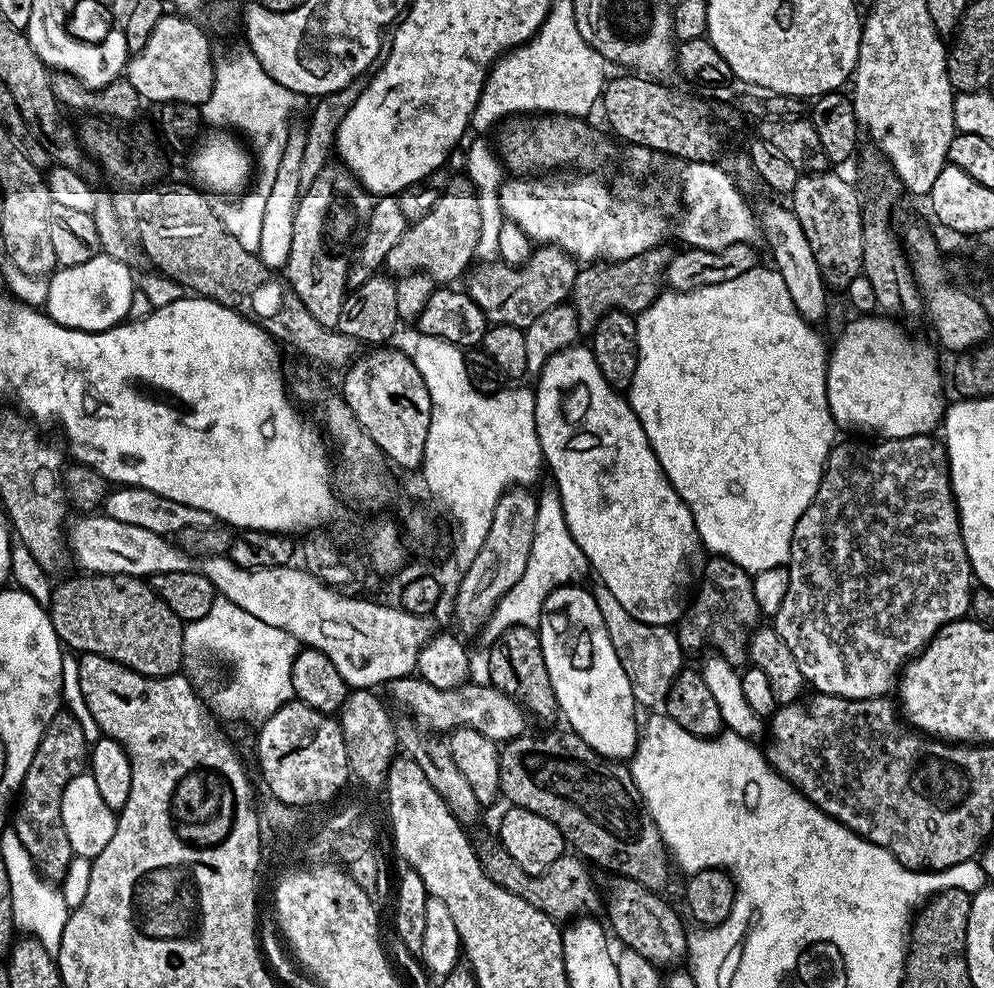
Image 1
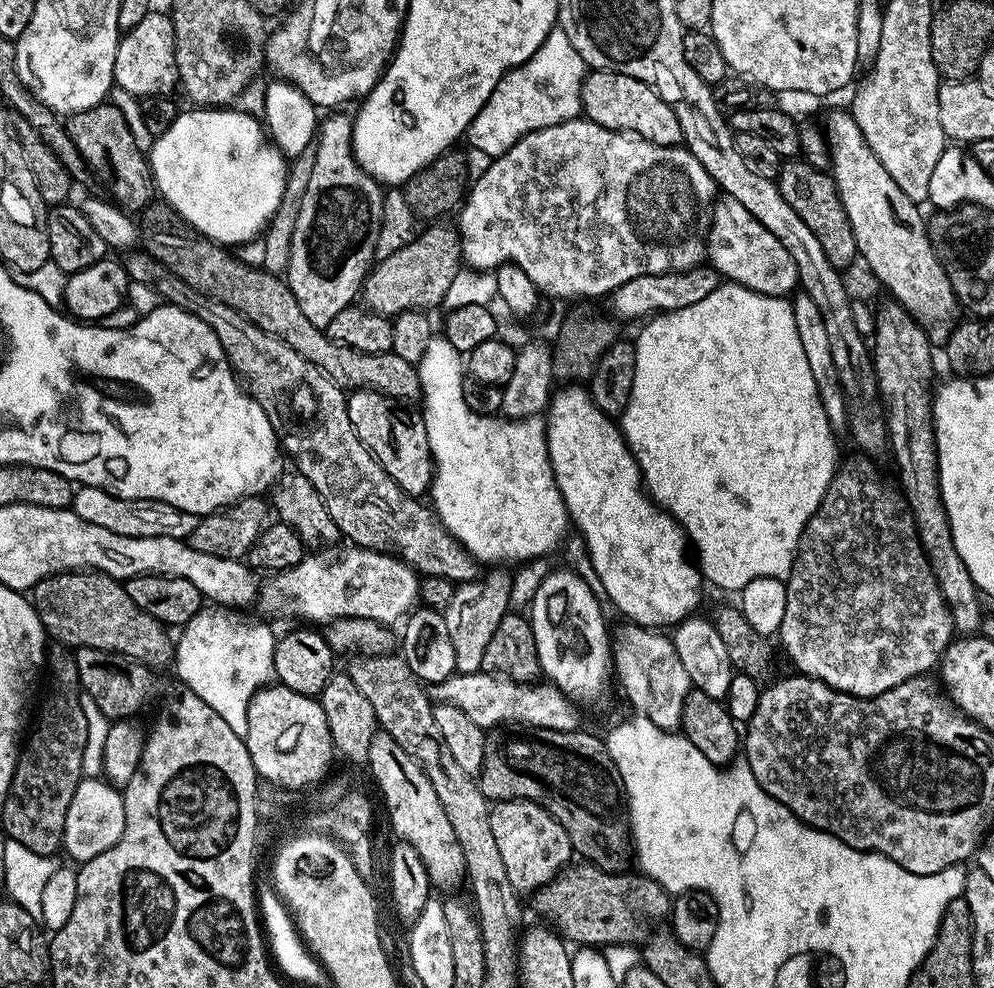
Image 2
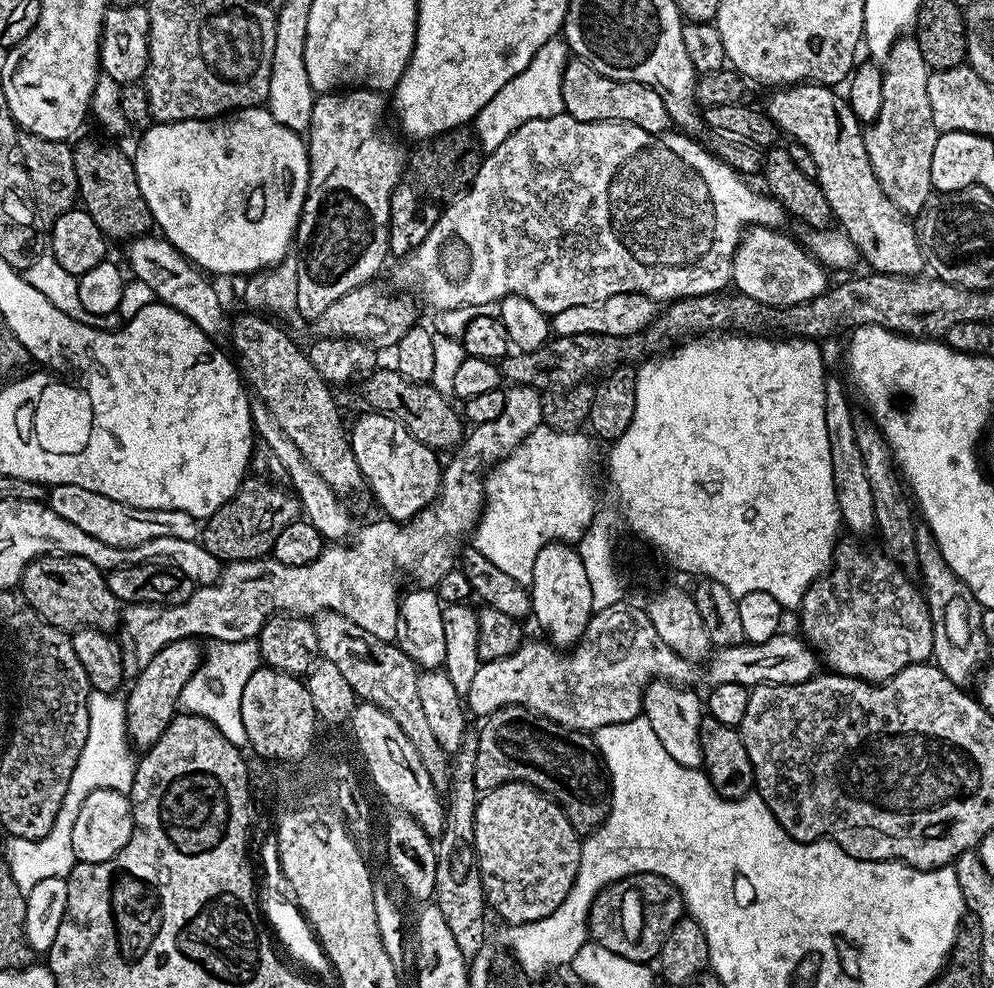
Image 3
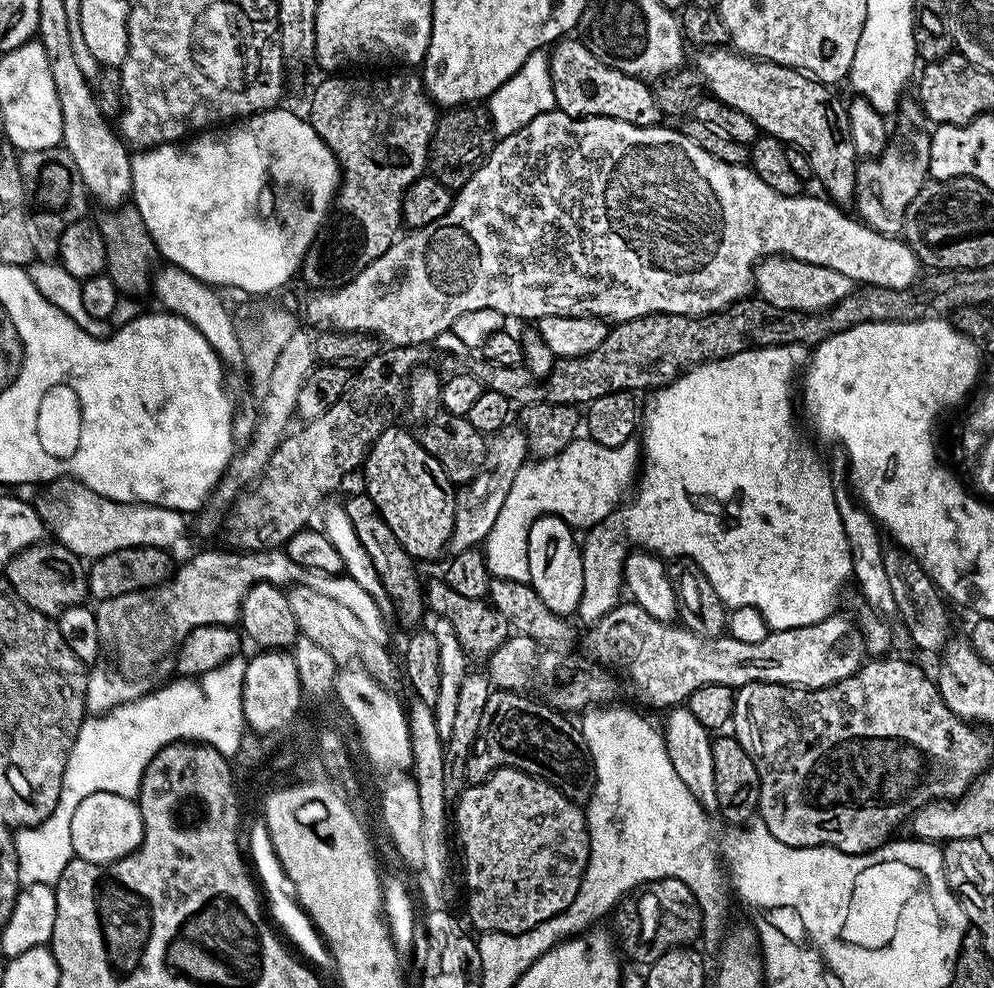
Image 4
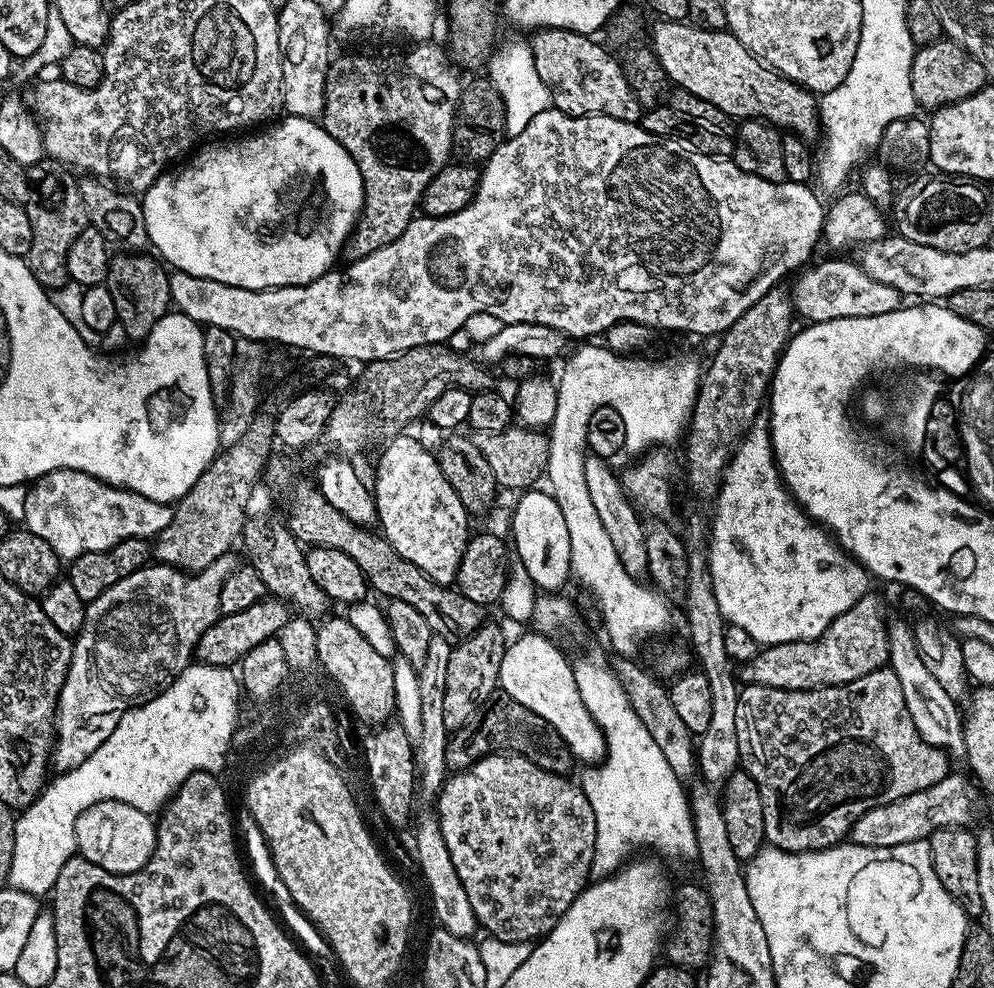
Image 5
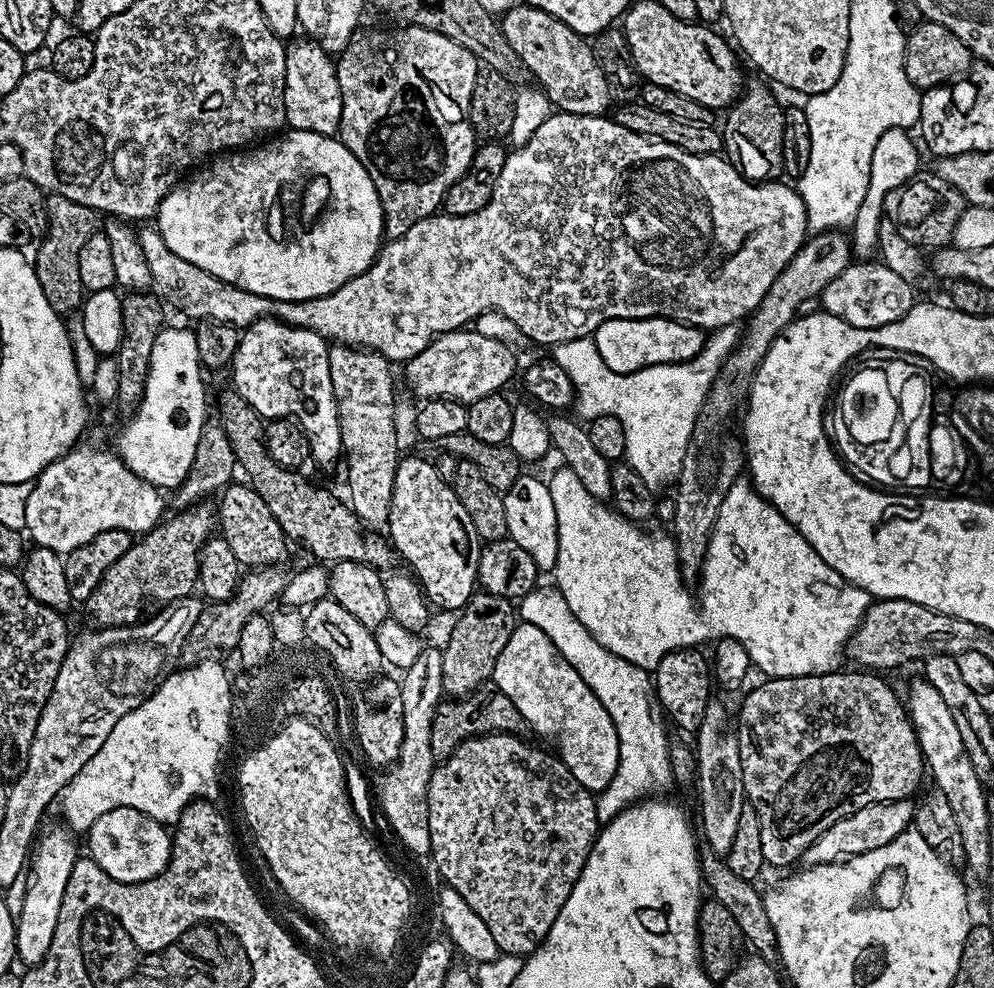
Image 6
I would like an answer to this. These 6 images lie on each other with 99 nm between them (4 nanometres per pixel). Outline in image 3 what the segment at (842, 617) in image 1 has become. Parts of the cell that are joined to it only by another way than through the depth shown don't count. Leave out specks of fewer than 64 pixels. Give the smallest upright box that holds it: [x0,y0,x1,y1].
[798,543,934,682]

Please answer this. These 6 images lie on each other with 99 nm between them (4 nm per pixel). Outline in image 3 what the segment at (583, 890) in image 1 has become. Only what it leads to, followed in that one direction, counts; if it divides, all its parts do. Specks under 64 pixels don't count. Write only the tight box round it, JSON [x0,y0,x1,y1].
[588,872,685,964]

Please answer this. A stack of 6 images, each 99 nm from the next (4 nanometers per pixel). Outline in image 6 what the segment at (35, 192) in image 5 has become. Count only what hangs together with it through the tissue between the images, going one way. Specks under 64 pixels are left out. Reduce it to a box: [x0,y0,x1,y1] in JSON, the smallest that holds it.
[34,196,98,314]

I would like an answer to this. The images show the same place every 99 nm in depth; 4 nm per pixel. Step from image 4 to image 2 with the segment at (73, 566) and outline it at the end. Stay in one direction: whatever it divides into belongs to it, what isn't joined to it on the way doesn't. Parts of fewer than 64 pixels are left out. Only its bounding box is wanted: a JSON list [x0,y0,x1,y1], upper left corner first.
[30,570,174,670]

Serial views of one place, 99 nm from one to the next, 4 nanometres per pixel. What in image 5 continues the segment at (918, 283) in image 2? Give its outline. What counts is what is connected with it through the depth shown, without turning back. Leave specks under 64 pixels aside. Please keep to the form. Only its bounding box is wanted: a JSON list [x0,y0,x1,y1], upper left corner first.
[650,19,821,142]

